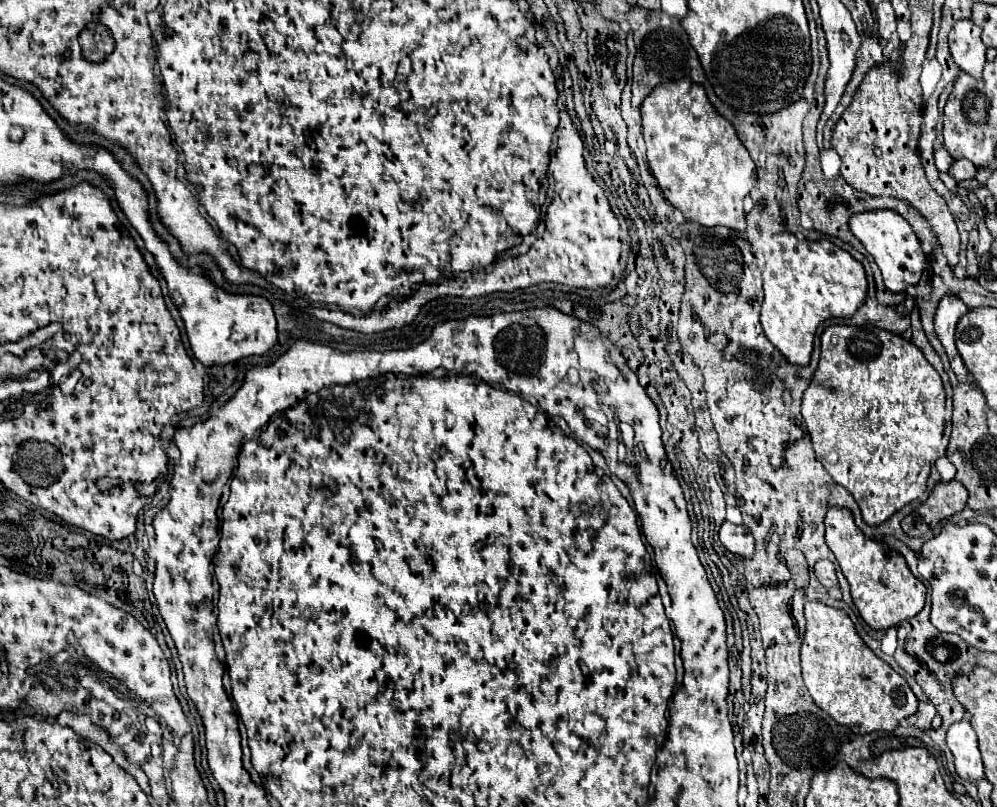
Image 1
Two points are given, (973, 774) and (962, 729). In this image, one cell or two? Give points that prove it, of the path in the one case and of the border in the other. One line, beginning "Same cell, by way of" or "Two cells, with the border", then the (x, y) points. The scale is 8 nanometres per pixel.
Same cell, by way of (972, 763), (969, 749)

